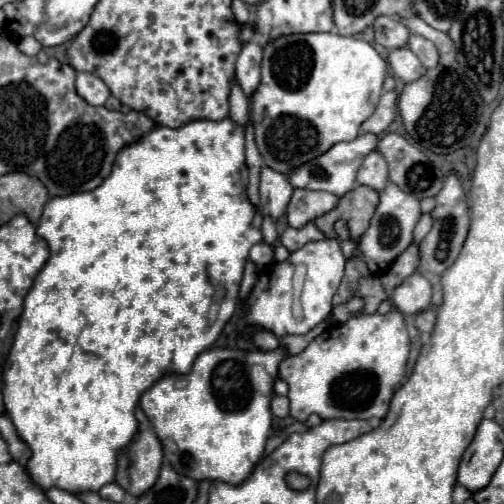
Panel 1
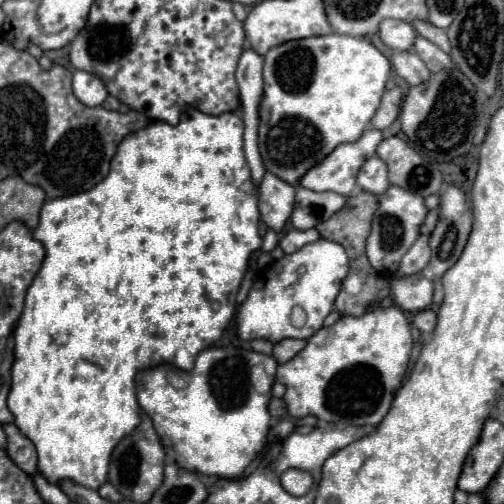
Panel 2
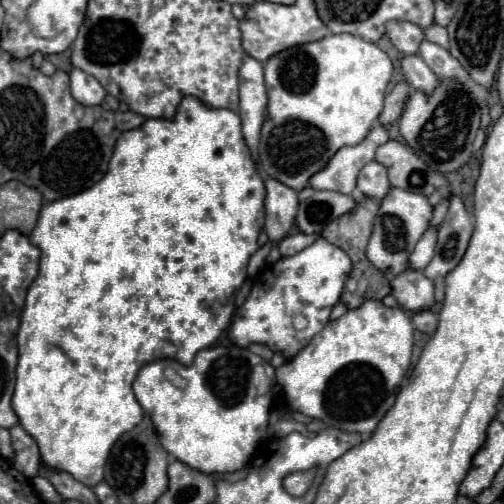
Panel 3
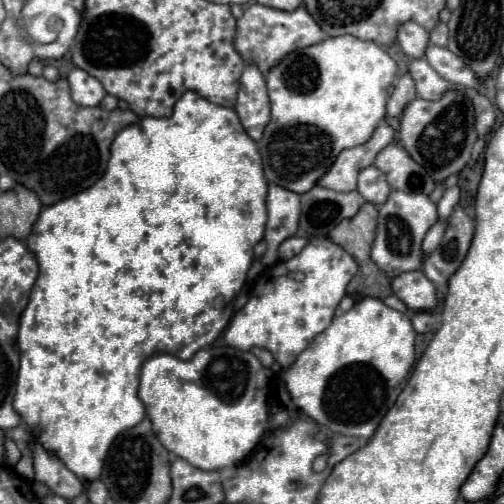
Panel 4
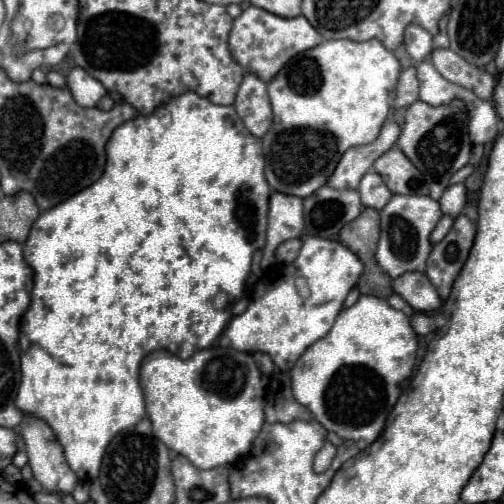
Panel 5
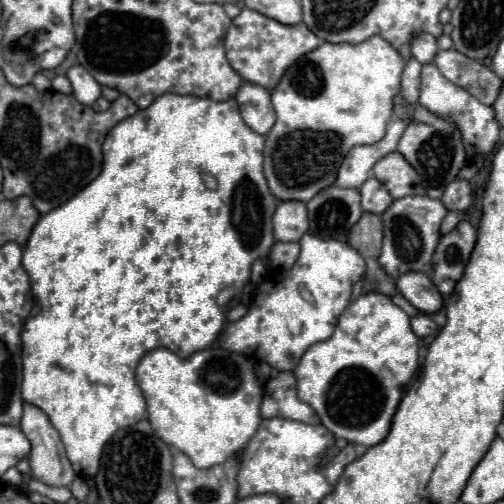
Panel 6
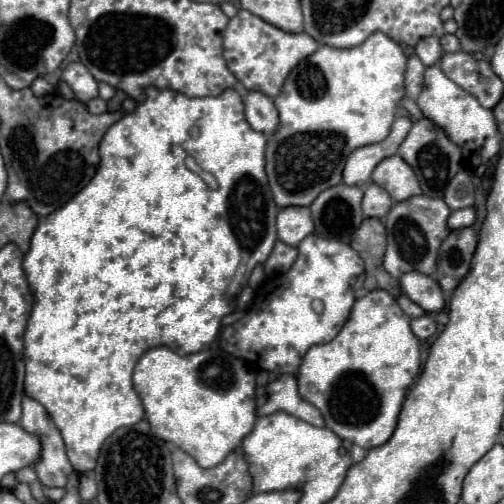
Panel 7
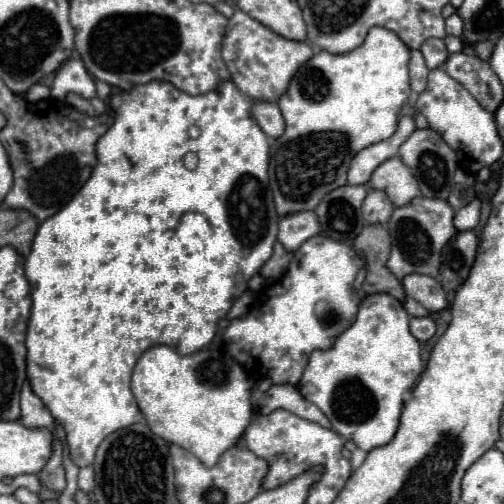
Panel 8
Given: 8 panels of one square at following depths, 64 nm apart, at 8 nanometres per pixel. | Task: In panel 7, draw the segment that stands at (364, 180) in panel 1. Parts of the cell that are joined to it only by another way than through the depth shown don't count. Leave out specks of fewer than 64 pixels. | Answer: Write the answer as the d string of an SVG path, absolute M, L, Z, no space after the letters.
M370 182L364 186L364 200L362 200L362 212L366 218L378 218L384 220L384 216L390 212L392 208L392 198L388 196L388 192Z

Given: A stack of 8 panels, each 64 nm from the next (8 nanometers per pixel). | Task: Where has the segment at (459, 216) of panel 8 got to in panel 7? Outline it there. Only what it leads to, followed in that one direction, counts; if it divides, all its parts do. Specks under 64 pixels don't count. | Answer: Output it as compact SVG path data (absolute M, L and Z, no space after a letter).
M470 206L470 208L462 208L462 210L454 210L450 220L448 220L448 226L452 230L458 230L458 228L468 228L476 222L476 210Z

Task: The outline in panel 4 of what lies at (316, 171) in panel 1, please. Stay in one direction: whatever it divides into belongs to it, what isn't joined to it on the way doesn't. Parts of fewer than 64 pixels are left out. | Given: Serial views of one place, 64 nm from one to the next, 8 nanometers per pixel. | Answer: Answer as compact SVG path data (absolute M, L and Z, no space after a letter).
M382 122L366 144L340 152L334 166L320 178L318 184L324 188L338 190L338 192L356 190L356 178L360 170L372 166L378 152L384 150L392 142L394 142L394 130L386 122Z

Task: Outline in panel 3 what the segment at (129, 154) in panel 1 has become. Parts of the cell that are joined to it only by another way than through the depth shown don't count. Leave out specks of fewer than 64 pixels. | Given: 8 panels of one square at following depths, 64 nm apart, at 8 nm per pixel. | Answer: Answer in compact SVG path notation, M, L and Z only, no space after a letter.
M186 96L180 102L172 120L146 118L140 128L122 132L120 140L116 142L106 176L92 188L42 206L38 224L28 236L30 242L40 248L40 272L28 290L26 306L20 318L20 330L16 334L18 368L12 408L20 418L20 426L38 442L46 466L66 470L86 486L96 486L98 482L102 482L104 464L110 448L120 438L120 434L132 430L144 418L144 412L132 392L132 384L140 368L160 358L174 358L188 366L192 364L192 358L196 356L196 352L200 352L200 348L208 348L218 340L218 336L228 328L232 320L234 294L246 280L246 266L250 256L258 250L258 236L262 228L264 180L258 174L256 162L252 160L250 148L246 146L246 140L242 136L240 116L228 108L210 108L196 96Z

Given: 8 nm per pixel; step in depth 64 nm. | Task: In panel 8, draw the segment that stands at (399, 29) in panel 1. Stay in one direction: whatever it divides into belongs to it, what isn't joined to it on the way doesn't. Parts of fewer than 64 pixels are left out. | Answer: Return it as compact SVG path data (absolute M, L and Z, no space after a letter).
M440 38L426 40L420 50L422 50L422 54L424 54L426 64L428 64L430 70L436 68L436 66L442 66L446 62L446 58L448 58L446 56L446 48L444 48L444 40L440 40Z

